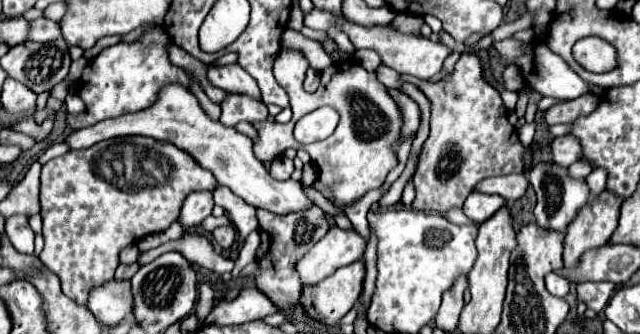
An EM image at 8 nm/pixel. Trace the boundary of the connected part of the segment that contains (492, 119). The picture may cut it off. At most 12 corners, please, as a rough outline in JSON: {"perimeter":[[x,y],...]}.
{"perimeter":[[462,53],[430,101],[416,211],[462,207],[522,173],[526,151],[480,57]]}

